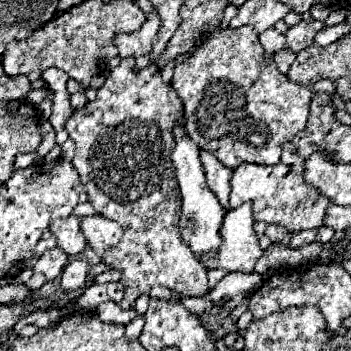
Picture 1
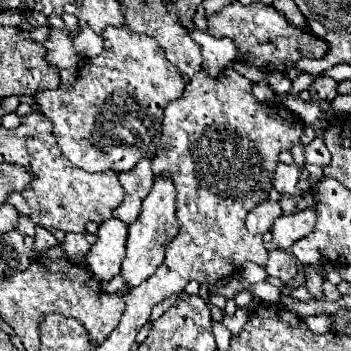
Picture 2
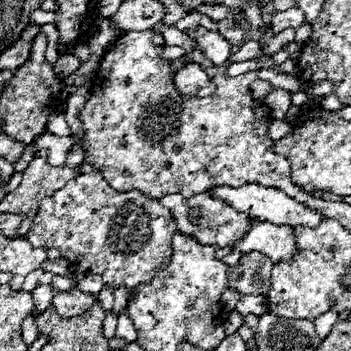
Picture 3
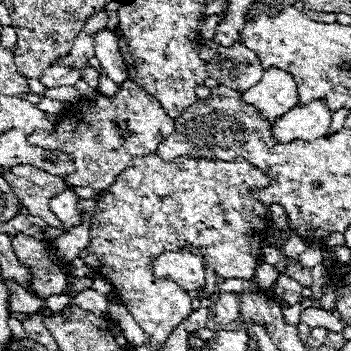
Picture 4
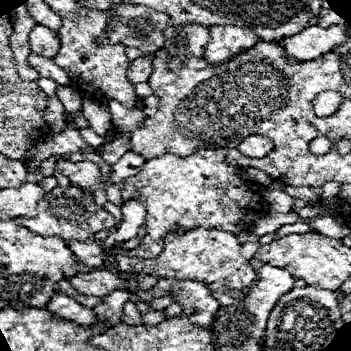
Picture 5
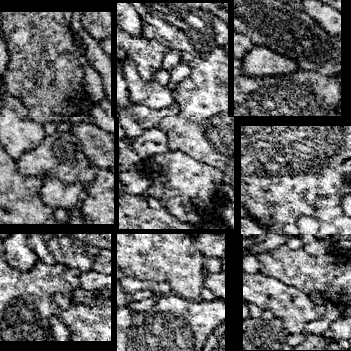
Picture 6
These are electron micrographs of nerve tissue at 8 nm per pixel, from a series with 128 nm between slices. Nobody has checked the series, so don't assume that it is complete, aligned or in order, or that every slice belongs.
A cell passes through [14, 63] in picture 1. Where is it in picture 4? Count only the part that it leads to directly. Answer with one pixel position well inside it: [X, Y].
[48, 275]

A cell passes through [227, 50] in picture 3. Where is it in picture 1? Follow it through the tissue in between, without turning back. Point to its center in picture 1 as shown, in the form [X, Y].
[70, 239]

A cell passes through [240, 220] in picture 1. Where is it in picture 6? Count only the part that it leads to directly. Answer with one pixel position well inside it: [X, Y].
[260, 62]

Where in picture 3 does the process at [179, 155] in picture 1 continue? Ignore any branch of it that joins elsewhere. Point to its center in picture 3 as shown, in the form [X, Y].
[269, 205]

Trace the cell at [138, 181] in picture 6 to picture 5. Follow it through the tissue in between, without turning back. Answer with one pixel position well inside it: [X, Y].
[134, 212]

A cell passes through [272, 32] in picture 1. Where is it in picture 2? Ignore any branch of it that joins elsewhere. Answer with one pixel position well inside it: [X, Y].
[87, 44]

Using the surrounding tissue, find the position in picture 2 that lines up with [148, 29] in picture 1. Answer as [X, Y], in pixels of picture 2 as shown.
[202, 29]

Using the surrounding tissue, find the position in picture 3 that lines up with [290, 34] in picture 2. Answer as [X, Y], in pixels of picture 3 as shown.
[25, 71]

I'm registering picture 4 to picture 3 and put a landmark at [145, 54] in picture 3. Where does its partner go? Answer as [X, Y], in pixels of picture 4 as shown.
[163, 300]

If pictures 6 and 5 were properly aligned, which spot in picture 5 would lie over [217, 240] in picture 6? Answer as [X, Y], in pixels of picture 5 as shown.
[247, 218]

